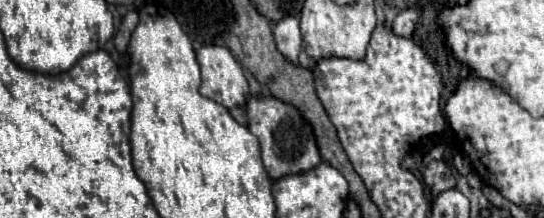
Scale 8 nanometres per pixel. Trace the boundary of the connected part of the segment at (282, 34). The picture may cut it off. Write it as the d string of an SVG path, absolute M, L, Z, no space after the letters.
M295 17L281 19L281 23L275 23L273 27L275 43L277 49L293 63L297 63L297 55L301 49L301 31L299 31L299 21Z

